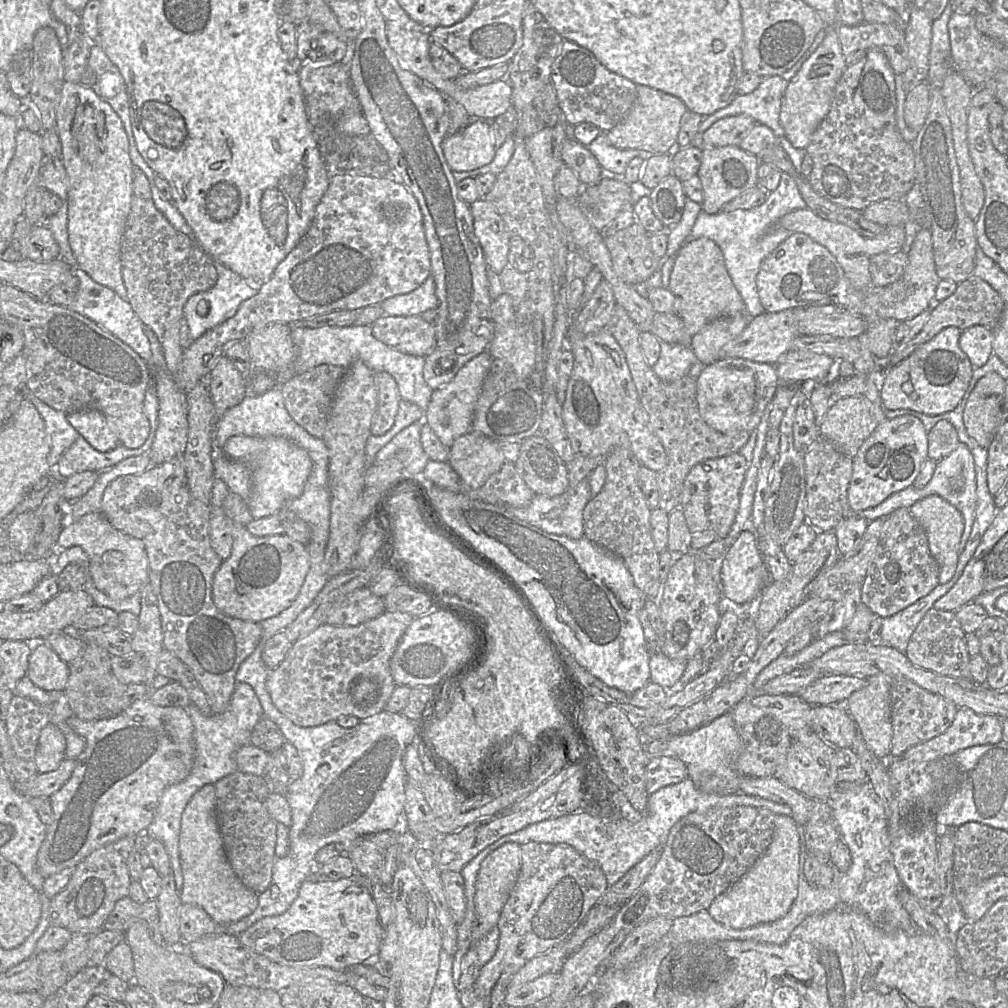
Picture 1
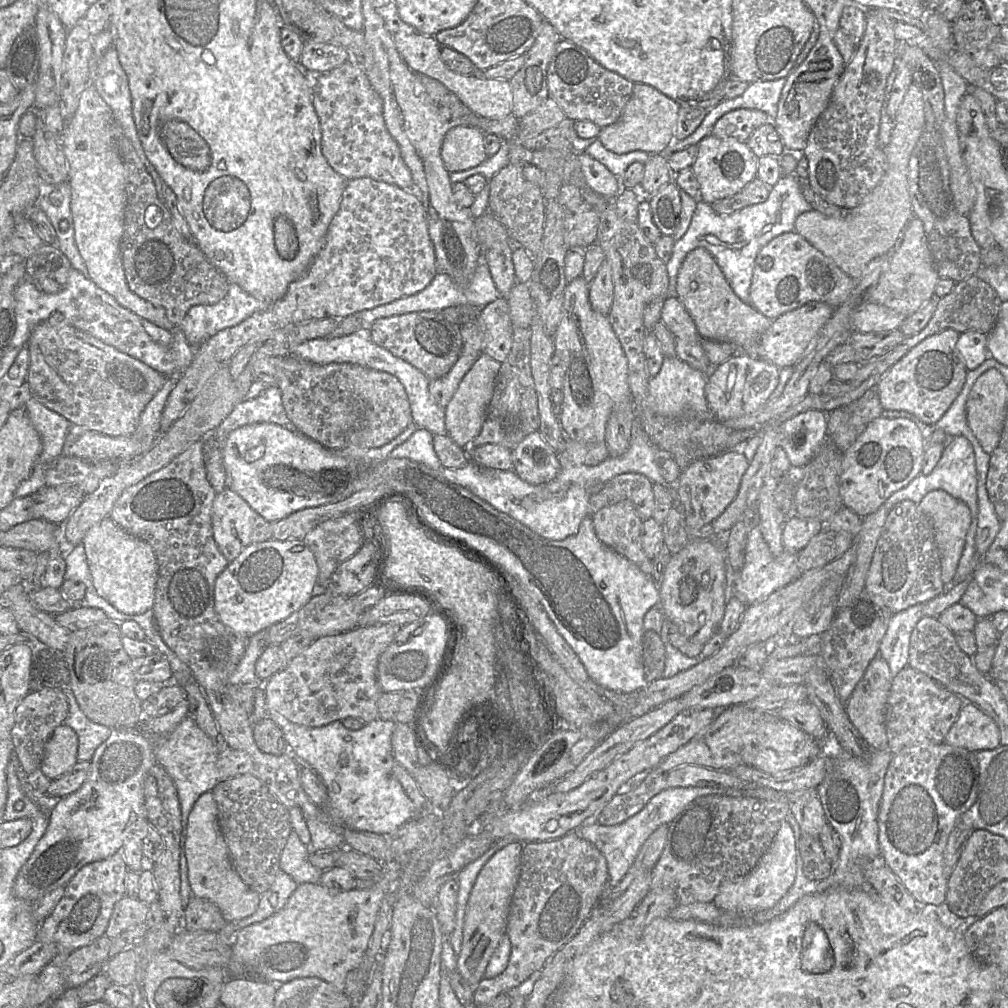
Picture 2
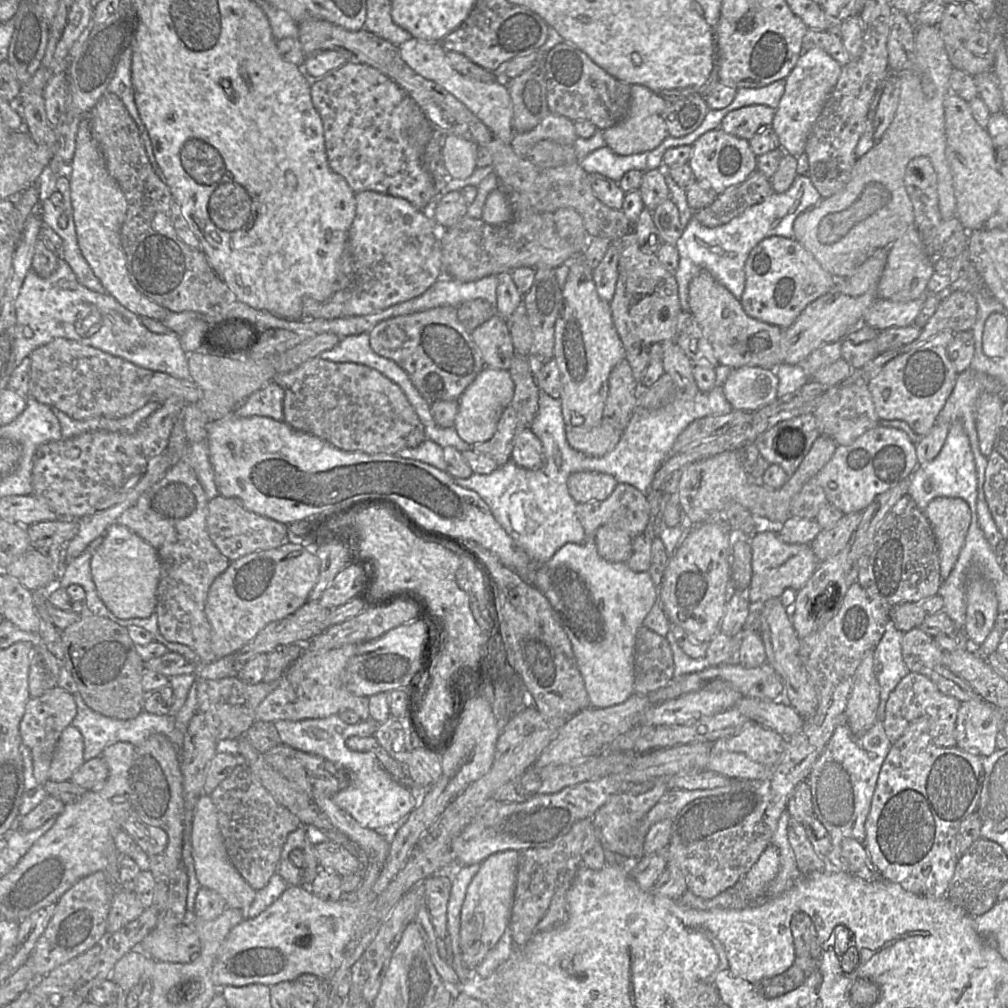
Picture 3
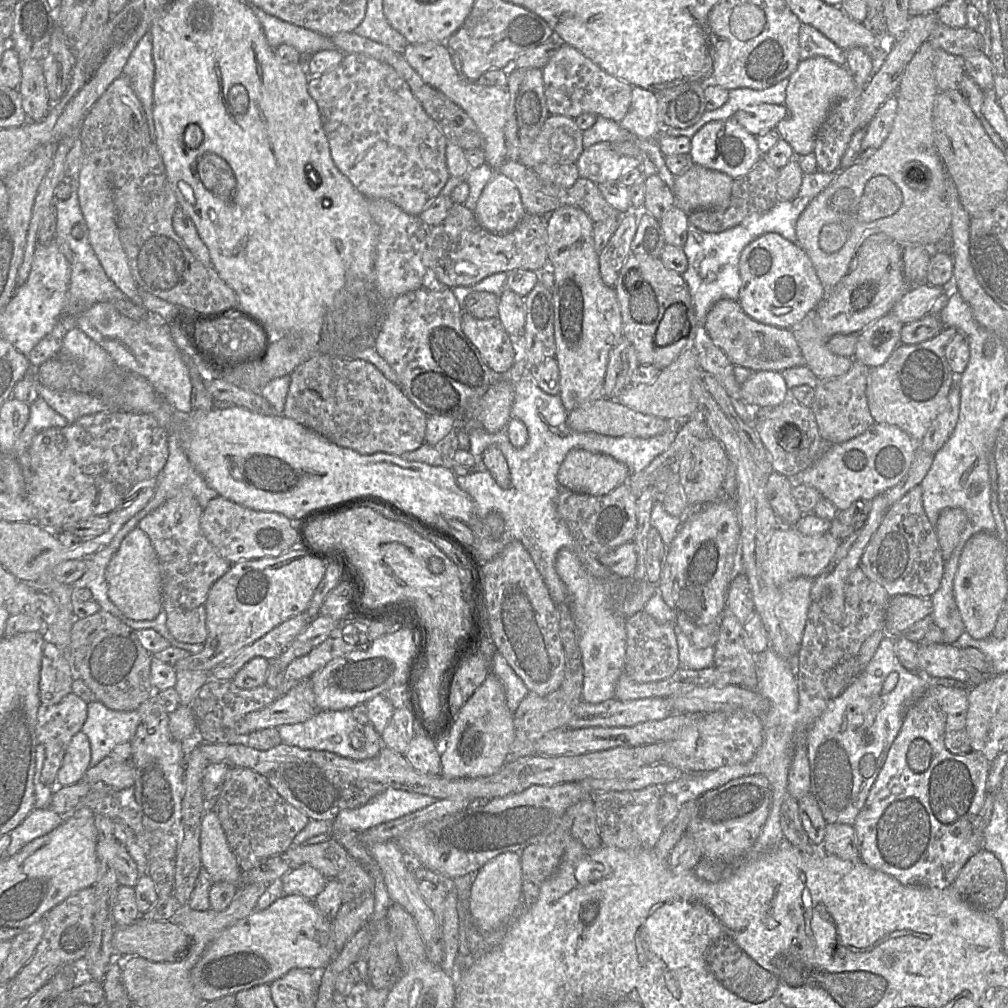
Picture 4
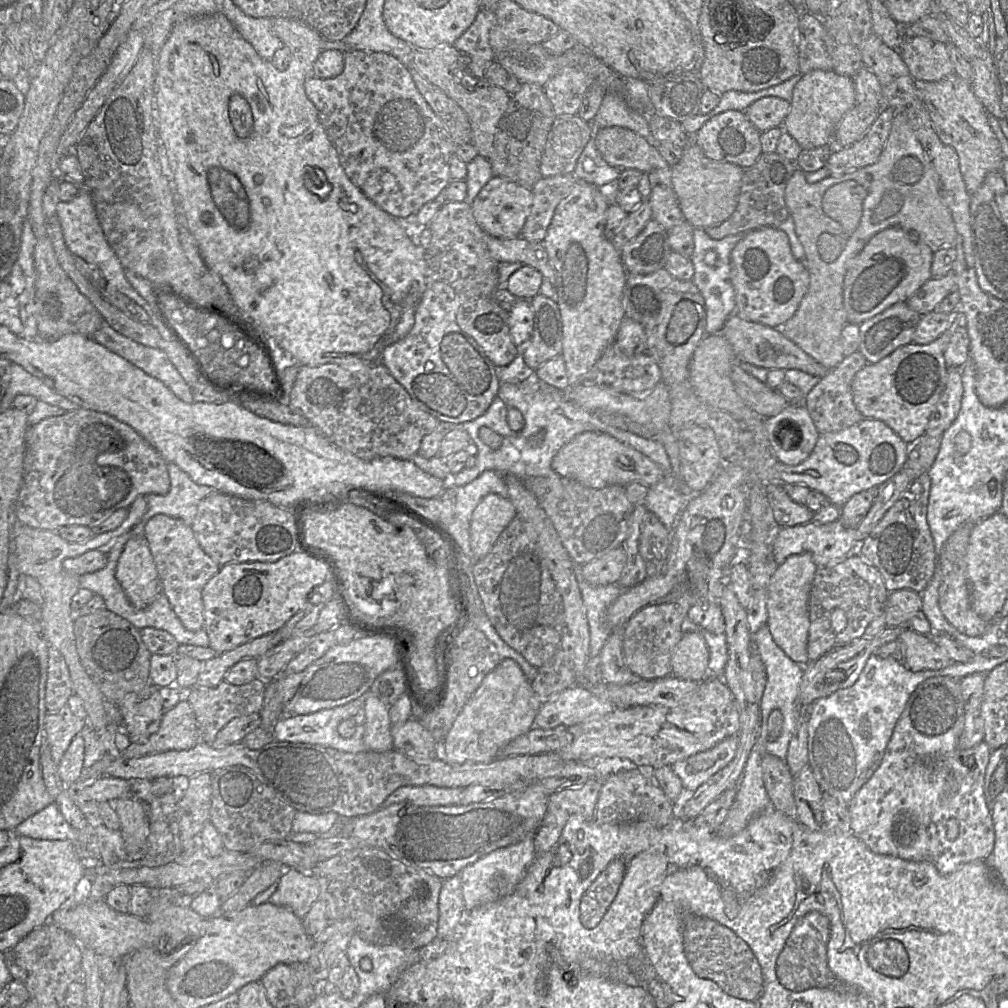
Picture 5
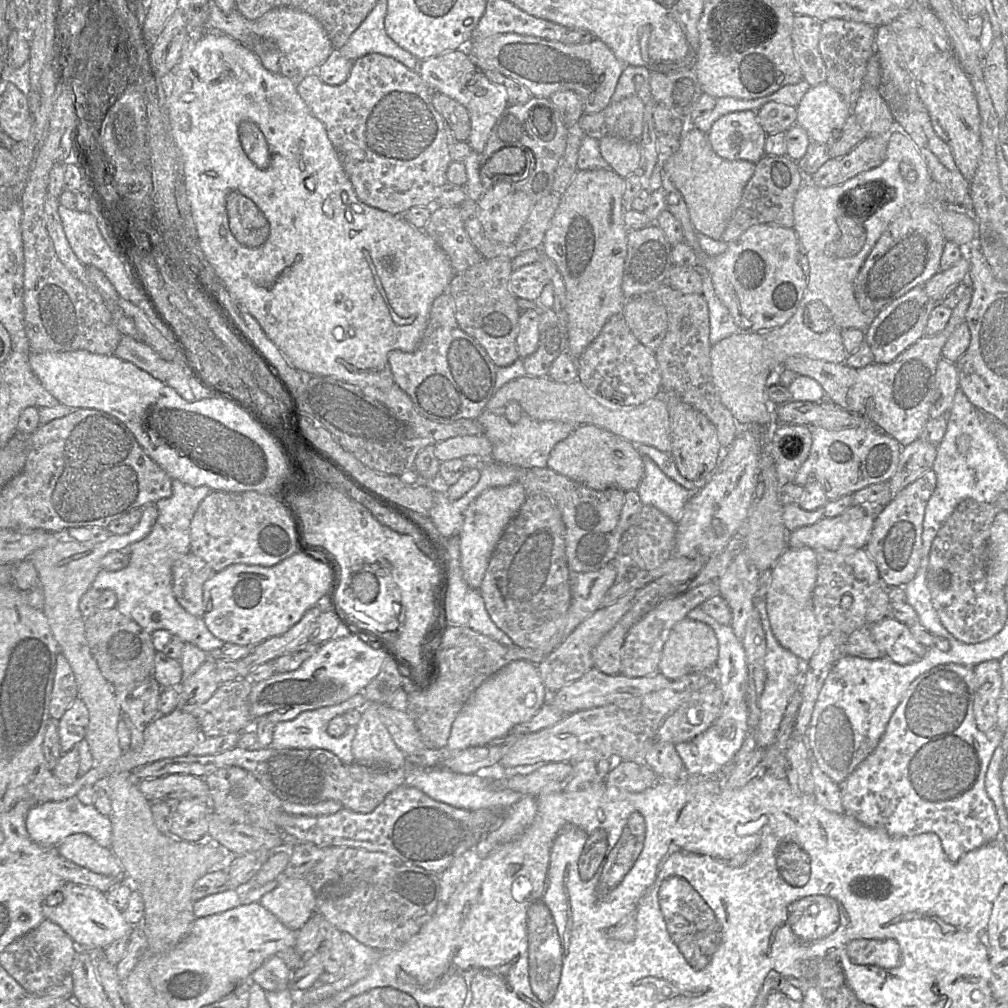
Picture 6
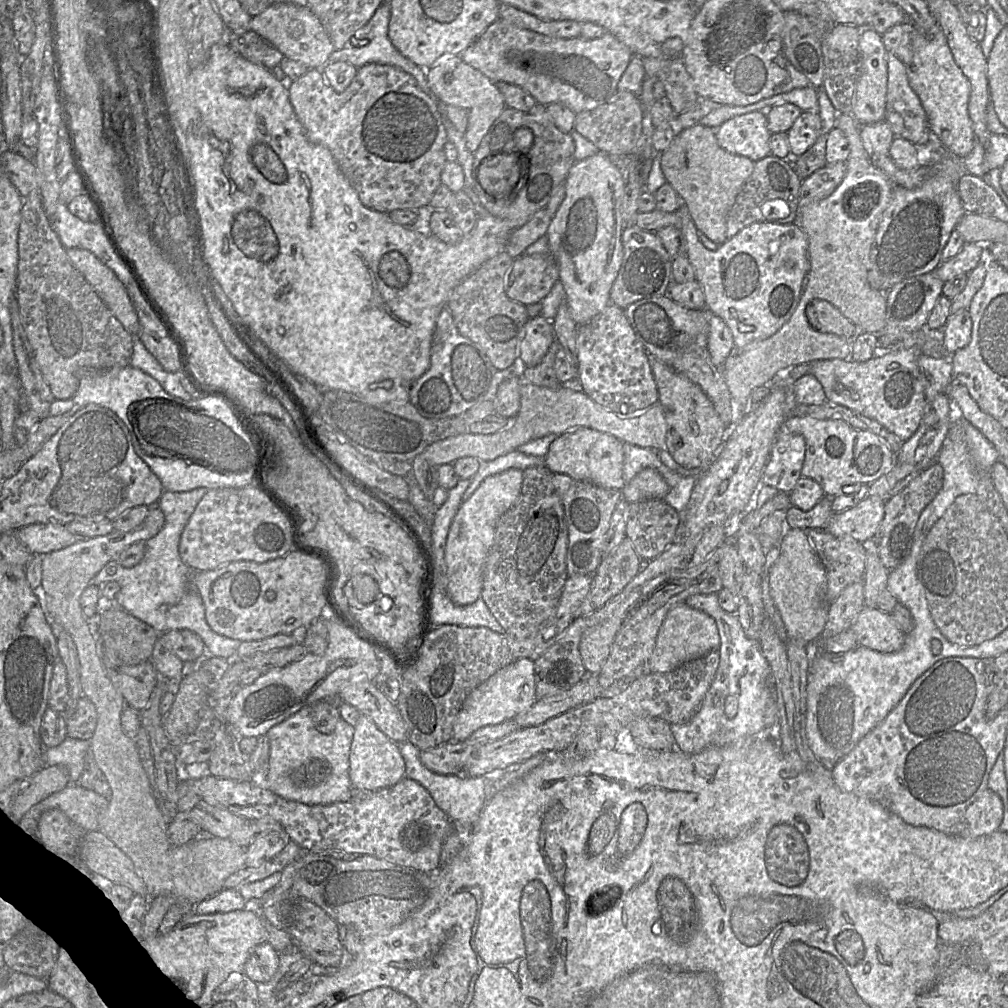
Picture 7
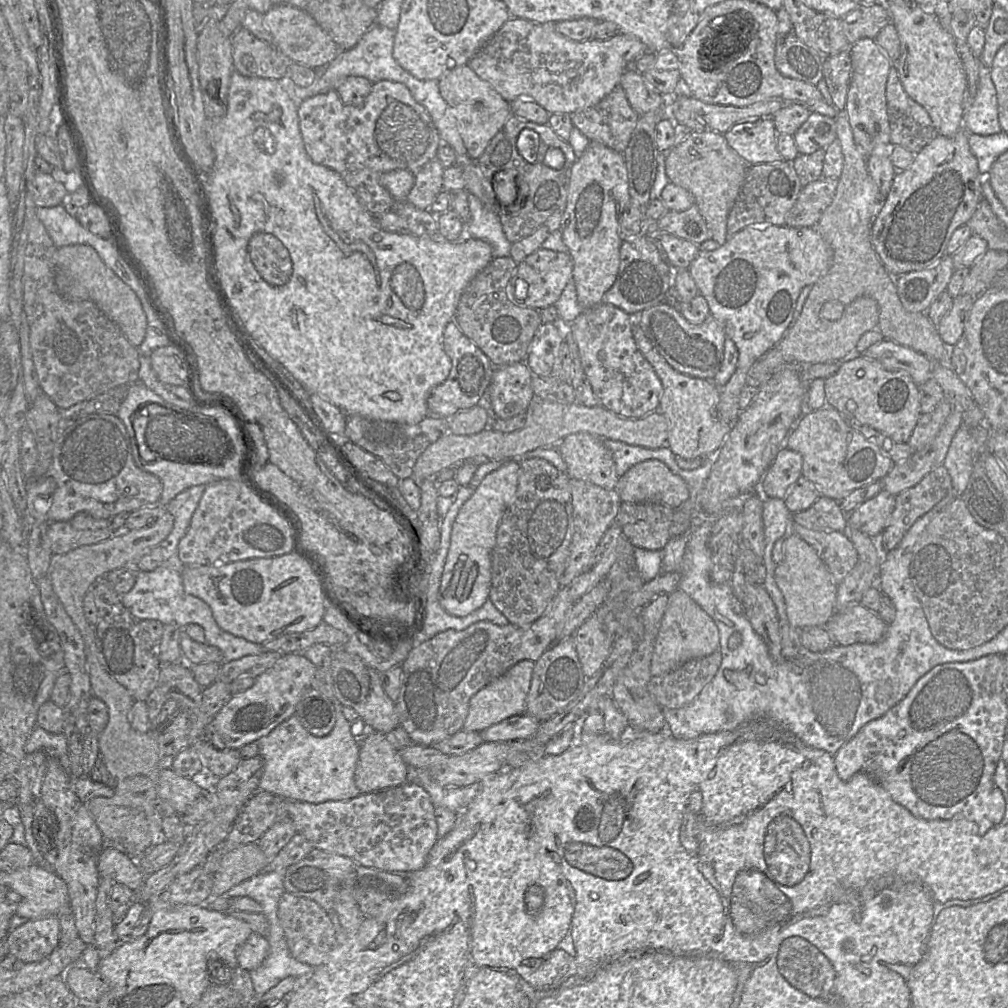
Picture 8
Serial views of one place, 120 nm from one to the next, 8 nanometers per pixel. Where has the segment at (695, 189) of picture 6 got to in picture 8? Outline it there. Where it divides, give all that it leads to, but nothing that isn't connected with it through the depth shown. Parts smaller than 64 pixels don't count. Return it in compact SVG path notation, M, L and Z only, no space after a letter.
M703 131L691 134L666 153L666 174L670 183L688 190L695 198L711 238L720 245L728 239L728 215L736 202L751 165L731 148L725 136Z

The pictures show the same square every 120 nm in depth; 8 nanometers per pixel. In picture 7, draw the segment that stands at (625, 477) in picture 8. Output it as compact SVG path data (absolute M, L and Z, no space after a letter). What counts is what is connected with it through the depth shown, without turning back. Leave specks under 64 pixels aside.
M653 468L641 470L633 479L626 482L622 497L629 503L651 499L663 499L669 486L662 475Z

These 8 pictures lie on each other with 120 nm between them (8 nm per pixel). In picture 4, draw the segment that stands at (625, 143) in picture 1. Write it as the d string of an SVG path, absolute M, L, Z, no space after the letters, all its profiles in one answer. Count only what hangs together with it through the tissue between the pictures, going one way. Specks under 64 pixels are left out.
M632 86L631 103L619 125L642 140L655 140L661 132L657 97L654 93Z

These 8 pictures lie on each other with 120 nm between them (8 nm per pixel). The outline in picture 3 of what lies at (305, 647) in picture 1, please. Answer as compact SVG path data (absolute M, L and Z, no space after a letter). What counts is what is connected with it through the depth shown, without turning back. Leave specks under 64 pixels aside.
M349 644L326 652L303 651L282 676L280 685L259 705L256 721L301 721L324 719L352 710L362 721L370 719L369 697L356 696L345 686L346 666L356 653L358 645Z

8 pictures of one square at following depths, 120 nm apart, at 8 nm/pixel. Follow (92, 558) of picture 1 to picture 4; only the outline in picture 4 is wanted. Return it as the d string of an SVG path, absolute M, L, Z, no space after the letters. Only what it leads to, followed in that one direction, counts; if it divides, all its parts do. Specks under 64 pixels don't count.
M135 528L124 537L106 568L105 579L110 601L125 617L149 621L161 611L160 564L150 539L141 529Z

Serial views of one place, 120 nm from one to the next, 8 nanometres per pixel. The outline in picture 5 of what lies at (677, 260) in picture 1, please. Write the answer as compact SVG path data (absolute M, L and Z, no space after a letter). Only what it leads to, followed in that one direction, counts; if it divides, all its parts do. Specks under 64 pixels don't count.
M736 313L726 320L720 334L730 343L738 360L743 364L767 370L800 370L819 379L829 372L821 363L814 360L794 342L786 338L781 331L744 320Z

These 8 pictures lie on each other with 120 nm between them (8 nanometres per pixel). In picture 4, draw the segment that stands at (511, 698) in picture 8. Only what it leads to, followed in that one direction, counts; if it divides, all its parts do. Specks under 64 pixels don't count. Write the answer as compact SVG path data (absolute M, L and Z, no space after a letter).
M490 671L456 716L441 754L440 774L447 779L493 775L505 764L514 737L513 714L507 707L503 685Z

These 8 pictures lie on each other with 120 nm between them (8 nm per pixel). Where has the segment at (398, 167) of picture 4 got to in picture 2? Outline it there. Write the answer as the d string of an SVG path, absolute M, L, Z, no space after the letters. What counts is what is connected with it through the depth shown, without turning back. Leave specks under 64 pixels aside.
M349 60L327 73L311 75L311 92L320 124L322 154L336 173L346 181L366 177L416 192L399 146L386 128L382 101L362 65Z

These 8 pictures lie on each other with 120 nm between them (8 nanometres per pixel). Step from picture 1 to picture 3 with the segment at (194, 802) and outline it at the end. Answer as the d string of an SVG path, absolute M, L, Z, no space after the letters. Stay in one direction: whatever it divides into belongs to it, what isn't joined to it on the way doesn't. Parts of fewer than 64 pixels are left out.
M203 794L194 810L192 856L196 877L201 887L218 892L226 901L227 907L244 911L249 909L255 899L256 890L246 882L230 860L219 828L217 810L210 795Z

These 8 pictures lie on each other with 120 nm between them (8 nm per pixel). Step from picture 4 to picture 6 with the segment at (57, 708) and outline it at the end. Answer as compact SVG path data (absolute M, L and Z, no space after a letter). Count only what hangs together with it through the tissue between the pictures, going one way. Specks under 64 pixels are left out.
M76 697L69 708L58 719L58 736L61 753L70 751L85 737L89 713L84 702Z

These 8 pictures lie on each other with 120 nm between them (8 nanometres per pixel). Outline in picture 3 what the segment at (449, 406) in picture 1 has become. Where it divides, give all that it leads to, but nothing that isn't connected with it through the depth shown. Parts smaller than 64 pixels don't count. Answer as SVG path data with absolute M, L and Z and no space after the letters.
M485 367L458 400L458 411L453 427L459 437L471 447L490 440L499 419L514 396L514 383L508 370Z

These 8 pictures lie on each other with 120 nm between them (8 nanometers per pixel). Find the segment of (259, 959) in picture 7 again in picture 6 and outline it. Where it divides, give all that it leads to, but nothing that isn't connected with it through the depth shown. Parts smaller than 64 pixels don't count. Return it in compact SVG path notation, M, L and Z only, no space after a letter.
M277 955L267 958L250 976L250 981L257 983L265 992L288 989L291 976L283 960Z

